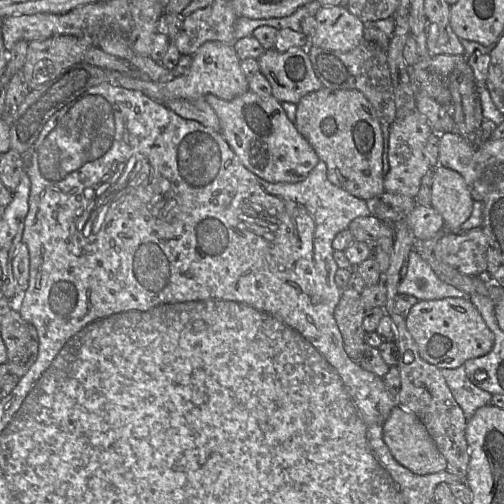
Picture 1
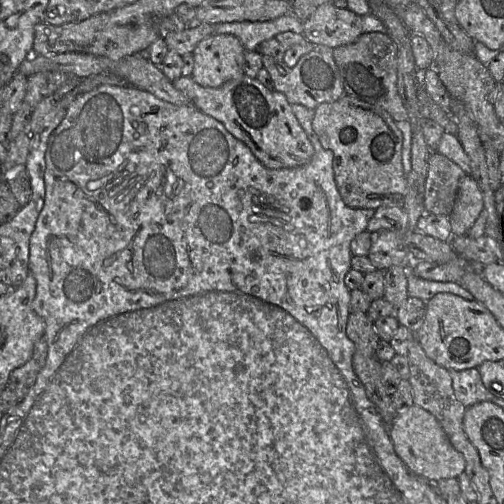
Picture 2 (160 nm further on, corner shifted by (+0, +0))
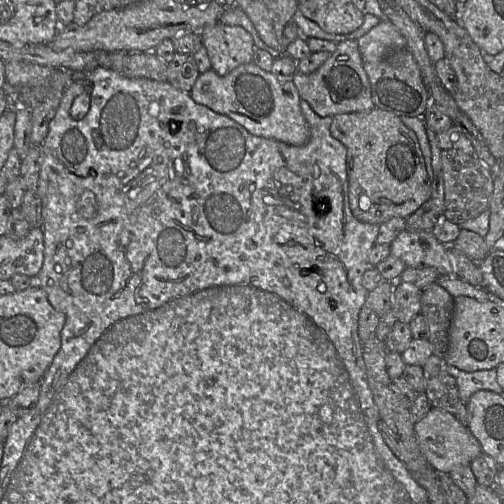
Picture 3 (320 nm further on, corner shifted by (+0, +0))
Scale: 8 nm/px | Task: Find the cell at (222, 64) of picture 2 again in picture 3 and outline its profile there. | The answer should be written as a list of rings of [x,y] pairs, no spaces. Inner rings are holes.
[[[217,22],[200,31],[211,69],[224,76],[242,64],[252,62],[254,42],[251,34],[240,26]]]

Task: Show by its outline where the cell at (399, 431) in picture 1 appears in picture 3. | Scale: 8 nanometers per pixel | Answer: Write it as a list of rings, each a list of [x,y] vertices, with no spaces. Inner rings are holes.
[[[431,408],[423,418],[415,422],[414,430],[423,456],[437,473],[450,473],[454,468],[469,465],[483,452],[467,425],[441,409]]]

